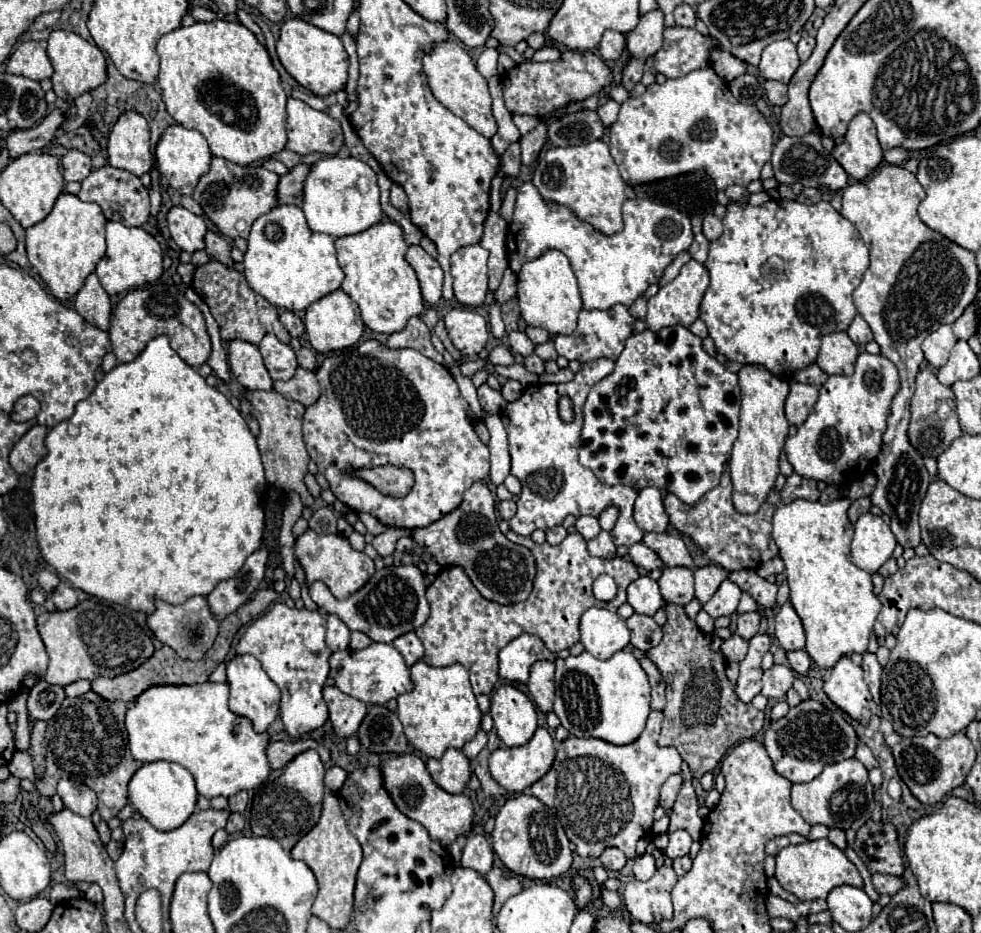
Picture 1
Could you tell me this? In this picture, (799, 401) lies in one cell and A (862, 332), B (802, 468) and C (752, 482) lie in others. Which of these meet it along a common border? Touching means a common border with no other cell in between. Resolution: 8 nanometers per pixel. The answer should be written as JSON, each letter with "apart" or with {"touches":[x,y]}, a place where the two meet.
{"A":"apart","B":{"touches":[811,409]},"C":{"touches":[784,405]}}

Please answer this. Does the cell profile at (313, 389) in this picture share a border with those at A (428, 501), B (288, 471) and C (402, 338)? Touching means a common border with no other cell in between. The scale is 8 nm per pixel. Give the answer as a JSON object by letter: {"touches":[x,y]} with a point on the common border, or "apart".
{"A":{"touches":[319,391]},"B":{"touches":[289,399]},"C":"apart"}

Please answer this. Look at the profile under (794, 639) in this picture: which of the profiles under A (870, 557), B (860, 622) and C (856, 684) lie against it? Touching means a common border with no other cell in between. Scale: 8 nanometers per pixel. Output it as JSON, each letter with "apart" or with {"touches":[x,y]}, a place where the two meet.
{"A":"apart","B":{"touches":[800,621]},"C":"apart"}

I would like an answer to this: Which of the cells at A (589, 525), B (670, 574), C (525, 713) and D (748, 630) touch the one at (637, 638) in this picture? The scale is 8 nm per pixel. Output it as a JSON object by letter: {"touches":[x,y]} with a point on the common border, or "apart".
{"A":"apart","B":"apart","C":"apart","D":"apart"}

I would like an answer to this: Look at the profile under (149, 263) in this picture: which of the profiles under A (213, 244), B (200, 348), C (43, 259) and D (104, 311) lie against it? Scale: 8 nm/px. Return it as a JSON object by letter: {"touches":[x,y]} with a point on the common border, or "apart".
{"A":"apart","B":{"touches":[143,286]},"C":{"touches":[106,247]},"D":{"touches":[100,284]}}

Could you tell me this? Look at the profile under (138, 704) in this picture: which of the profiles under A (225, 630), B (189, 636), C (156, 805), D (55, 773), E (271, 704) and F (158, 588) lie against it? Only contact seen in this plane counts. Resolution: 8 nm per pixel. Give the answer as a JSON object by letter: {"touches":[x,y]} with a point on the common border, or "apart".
{"A":{"touches":[166,684]},"B":"apart","C":{"touches":[180,765]},"D":{"touches":[127,737]},"E":{"touches":[240,715]},"F":"apart"}

